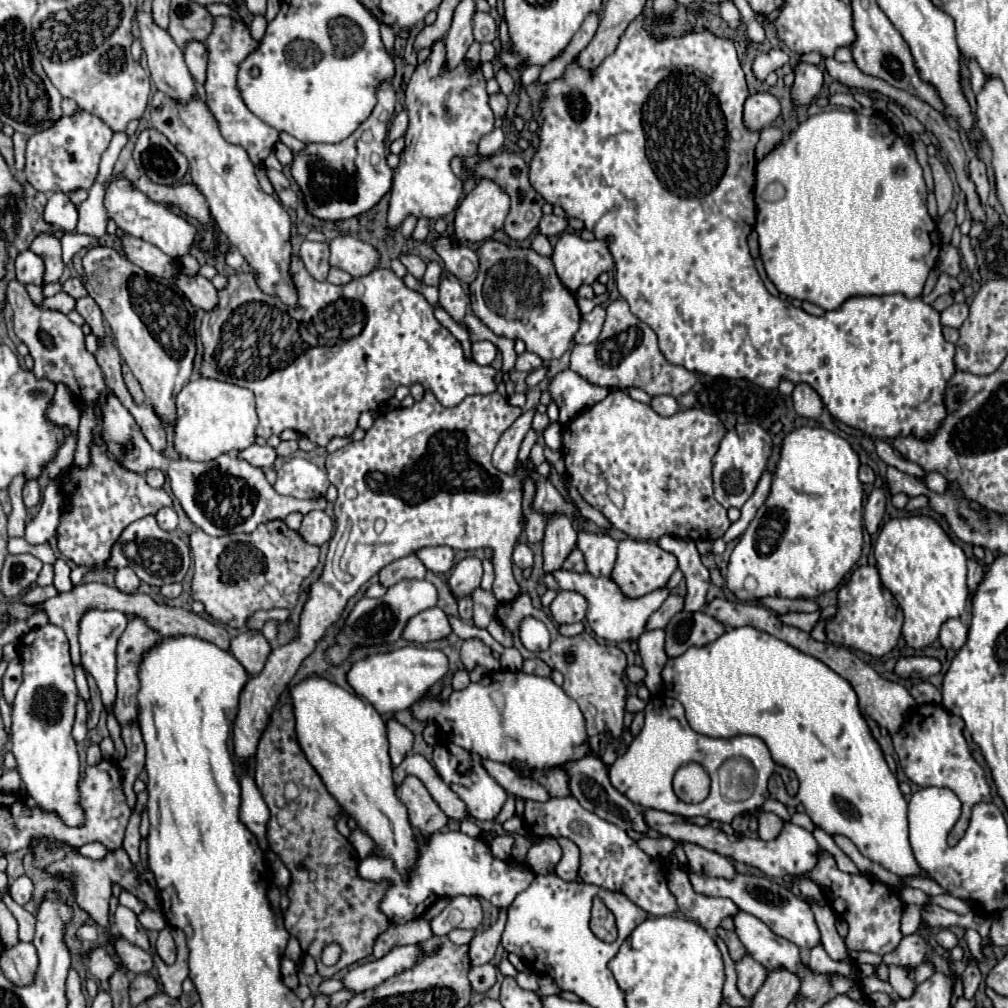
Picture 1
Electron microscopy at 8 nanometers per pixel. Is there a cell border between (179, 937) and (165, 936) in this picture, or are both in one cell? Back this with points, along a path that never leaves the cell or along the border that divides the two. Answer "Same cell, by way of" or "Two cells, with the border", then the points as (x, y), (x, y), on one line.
Two cells, with the border (156, 957), (169, 965), (174, 964), (176, 961), (177, 949), (173, 940), (173, 934), (171, 933), (172, 928)

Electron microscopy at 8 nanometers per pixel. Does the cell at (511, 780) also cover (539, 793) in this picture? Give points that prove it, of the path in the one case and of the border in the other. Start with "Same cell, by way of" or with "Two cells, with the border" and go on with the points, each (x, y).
Same cell, by way of (525, 790)

